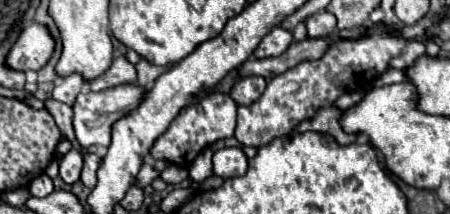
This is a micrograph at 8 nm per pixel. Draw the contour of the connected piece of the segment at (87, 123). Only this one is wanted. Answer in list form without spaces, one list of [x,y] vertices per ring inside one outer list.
[[[118,85],[118,87],[110,87],[110,89],[104,89],[100,93],[94,93],[90,89],[84,89],[78,97],[76,97],[76,103],[72,105],[74,109],[74,117],[72,117],[72,125],[74,125],[74,135],[76,139],[80,141],[82,147],[92,147],[92,145],[104,145],[108,147],[110,145],[110,129],[112,129],[112,123],[120,117],[124,117],[128,111],[132,111],[140,99],[142,99],[144,91],[138,87],[138,85]]]

